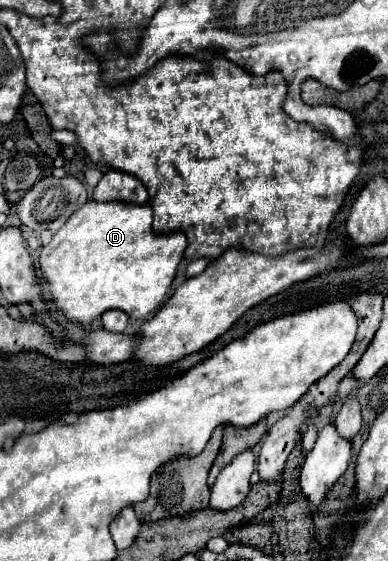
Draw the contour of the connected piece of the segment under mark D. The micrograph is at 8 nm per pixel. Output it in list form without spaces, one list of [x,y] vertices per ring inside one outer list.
[[[88,201],[72,213],[66,225],[56,231],[52,241],[42,247],[38,265],[44,281],[50,283],[48,301],[52,301],[68,321],[90,327],[96,317],[110,309],[120,309],[134,319],[146,319],[148,313],[158,309],[170,289],[176,267],[184,257],[184,245],[186,241],[182,233],[172,233],[172,237],[156,237],[152,233],[150,205],[108,205]]]

